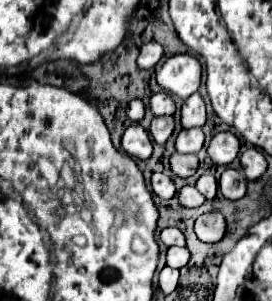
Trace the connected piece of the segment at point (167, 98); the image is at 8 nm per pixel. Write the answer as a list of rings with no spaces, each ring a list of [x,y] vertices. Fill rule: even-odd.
[[[161,91],[151,97],[151,111],[153,115],[173,115],[175,113],[175,101],[169,93]]]

